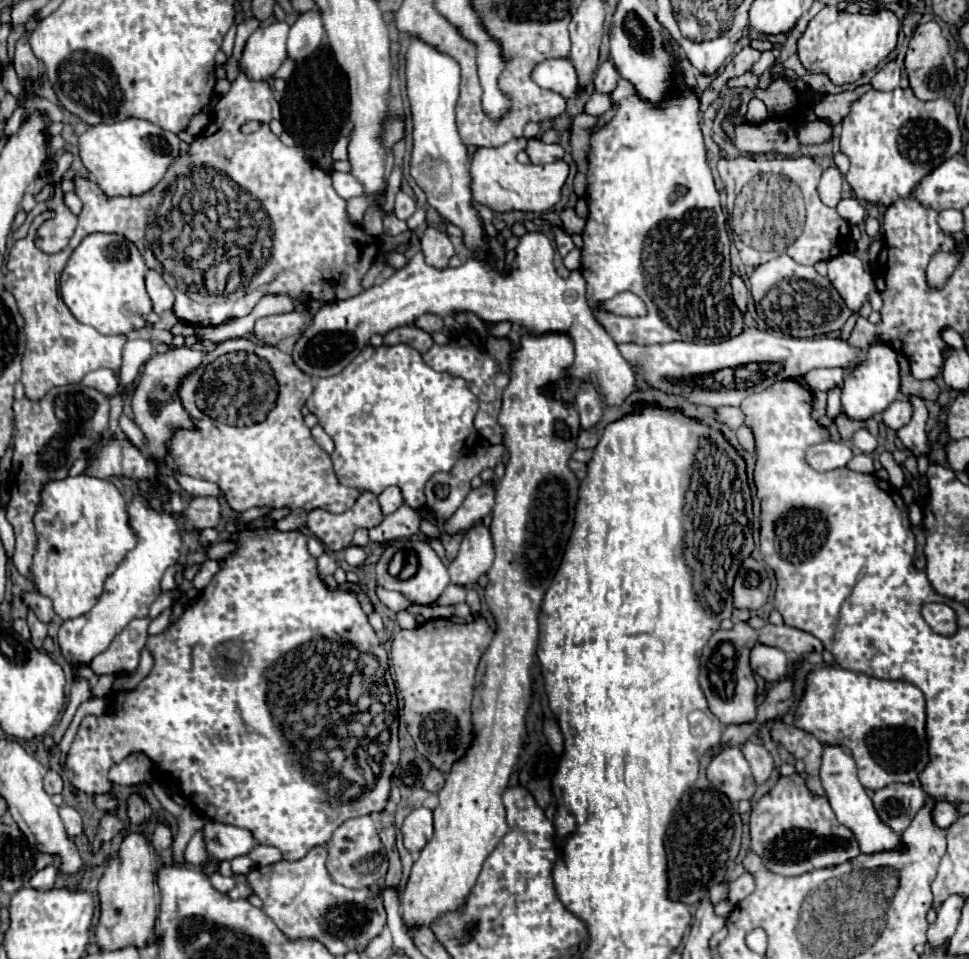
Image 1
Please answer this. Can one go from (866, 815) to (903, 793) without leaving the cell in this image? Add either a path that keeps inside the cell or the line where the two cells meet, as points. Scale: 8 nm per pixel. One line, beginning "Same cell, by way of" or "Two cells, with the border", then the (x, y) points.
Two cells, with the border (871, 798), (880, 820), (900, 835)

